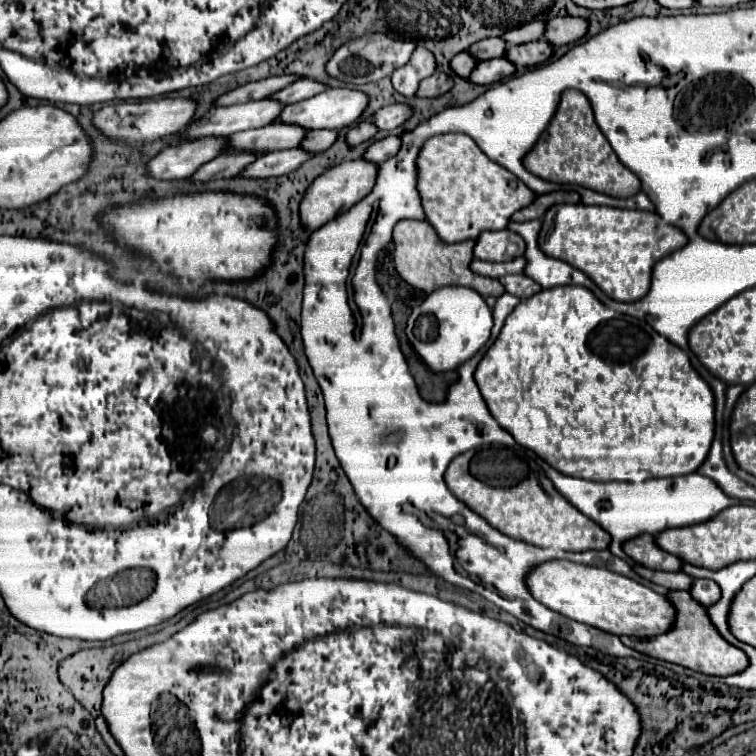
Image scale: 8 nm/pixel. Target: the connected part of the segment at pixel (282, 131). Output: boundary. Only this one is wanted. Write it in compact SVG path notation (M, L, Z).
M274 121L260 129L234 133L228 141L230 141L230 147L238 151L268 153L268 151L298 147L300 141L304 139L304 133L308 133L308 129L300 129L298 125L284 125L282 121Z

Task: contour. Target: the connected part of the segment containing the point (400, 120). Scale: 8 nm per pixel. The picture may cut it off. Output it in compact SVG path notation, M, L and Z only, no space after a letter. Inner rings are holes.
M394 103L388 107L382 107L380 113L376 111L376 115L372 117L372 121L380 127L380 129L396 129L400 125L404 125L404 121L408 121L412 117L412 107L406 103Z

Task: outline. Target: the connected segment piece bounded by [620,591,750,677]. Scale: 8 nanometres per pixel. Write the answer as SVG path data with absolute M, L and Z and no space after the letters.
M672 591L668 595L668 599L676 607L676 625L666 635L650 637L650 639L621 636L622 643L640 653L646 653L650 657L656 657L656 659L662 659L668 663L678 663L682 667L688 667L692 671L700 671L706 675L726 677L726 675L736 675L748 667L750 661L748 661L746 653L742 653L742 649L730 645L728 641L724 641L724 637L720 637L718 629L712 625L710 617L708 617L706 607L700 605L696 599L692 599L692 595L688 591Z

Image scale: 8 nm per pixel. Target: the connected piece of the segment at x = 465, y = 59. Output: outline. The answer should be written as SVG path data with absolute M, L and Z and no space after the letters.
M468 51L458 53L458 55L450 61L450 67L452 67L454 73L460 75L460 77L468 77L476 65L478 65L478 61L476 61Z

